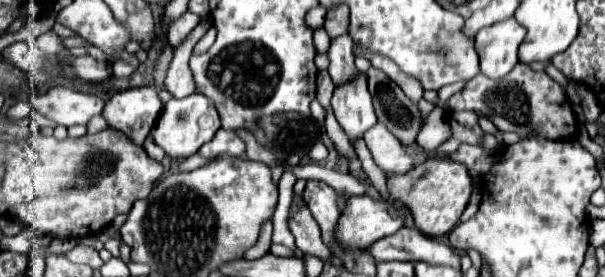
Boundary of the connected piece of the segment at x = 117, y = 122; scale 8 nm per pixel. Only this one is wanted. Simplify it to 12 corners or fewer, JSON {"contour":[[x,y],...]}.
{"contour":[[154,85],[114,93],[104,107],[112,129],[142,145],[162,101]]}

